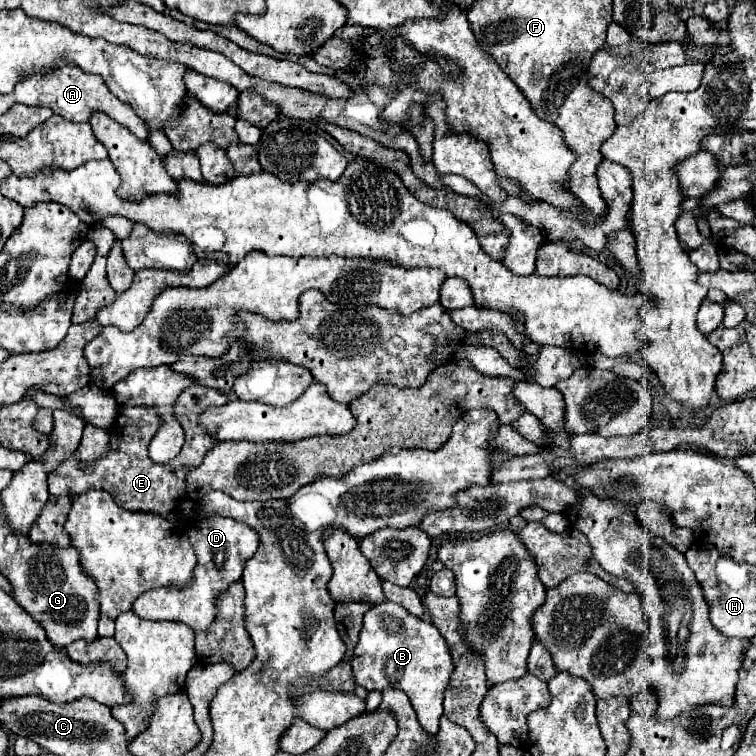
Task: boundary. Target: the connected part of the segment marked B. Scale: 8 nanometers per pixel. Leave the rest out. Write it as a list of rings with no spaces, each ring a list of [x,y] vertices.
[[[385,600],[373,606],[365,614],[351,668],[357,686],[367,690],[403,690],[415,708],[423,730],[431,736],[439,732],[439,718],[443,716],[443,694],[453,672],[453,660],[443,636],[433,624],[411,616],[395,602]]]

